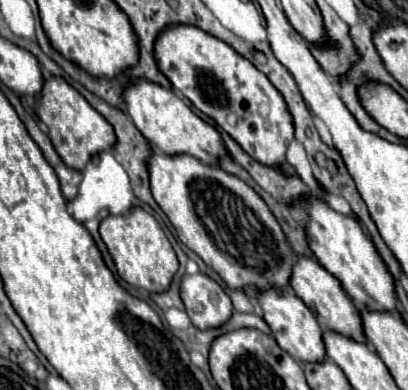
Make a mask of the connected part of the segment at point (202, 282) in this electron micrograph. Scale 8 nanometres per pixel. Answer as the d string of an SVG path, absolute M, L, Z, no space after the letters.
M184 275L180 295L194 327L212 329L232 317L232 301L224 289L208 275Z

